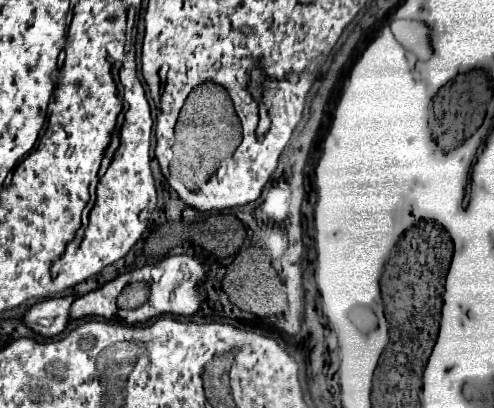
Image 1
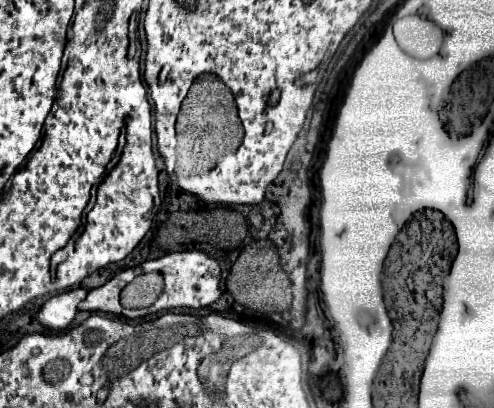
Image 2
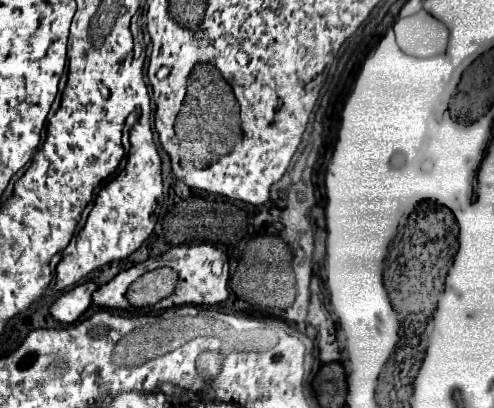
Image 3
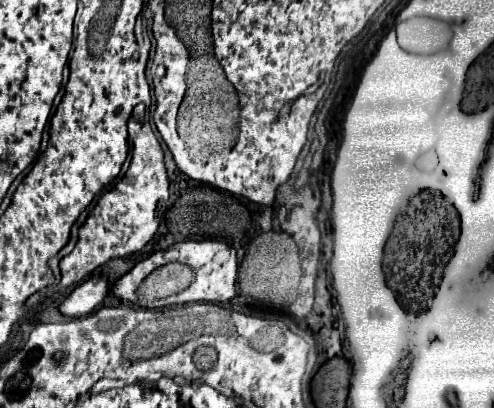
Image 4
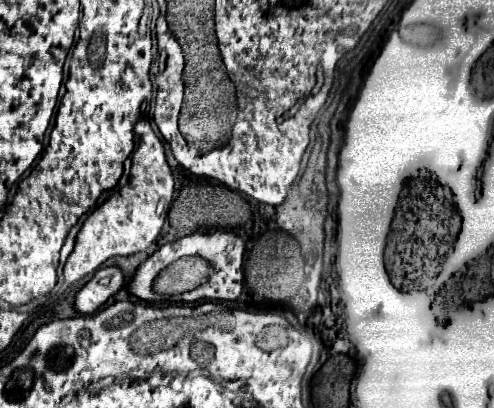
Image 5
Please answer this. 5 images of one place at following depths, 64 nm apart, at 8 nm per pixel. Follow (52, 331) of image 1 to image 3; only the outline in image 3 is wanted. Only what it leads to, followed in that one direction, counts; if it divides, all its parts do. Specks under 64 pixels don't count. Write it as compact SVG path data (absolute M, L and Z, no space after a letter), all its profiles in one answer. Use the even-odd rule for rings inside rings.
M88 280L84 284L78 284L70 292L62 294L50 308L52 318L56 318L62 324L76 322L90 306L92 306L92 294L100 288L94 280Z

